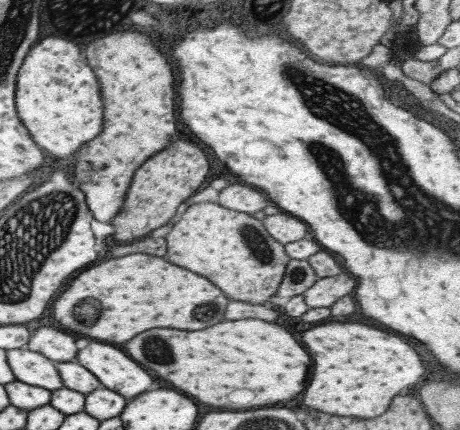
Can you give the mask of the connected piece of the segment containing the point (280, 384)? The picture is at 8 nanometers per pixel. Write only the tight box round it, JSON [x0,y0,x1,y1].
[124,319,310,409]

